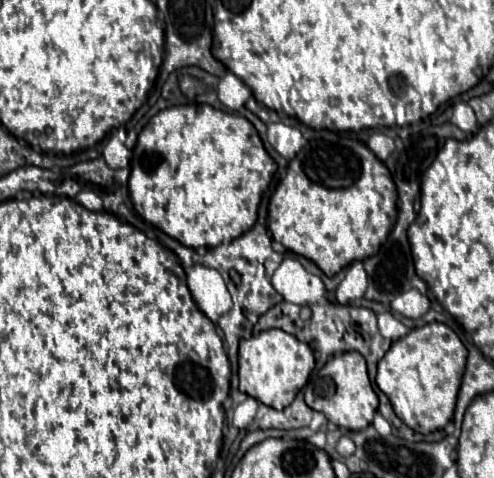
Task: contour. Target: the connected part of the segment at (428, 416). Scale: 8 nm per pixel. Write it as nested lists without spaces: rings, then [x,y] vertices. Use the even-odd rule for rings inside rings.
[[[425,323],[391,345],[379,361],[375,383],[391,401],[399,419],[417,433],[443,429],[455,411],[457,391],[465,373],[467,349],[457,333],[443,323]]]

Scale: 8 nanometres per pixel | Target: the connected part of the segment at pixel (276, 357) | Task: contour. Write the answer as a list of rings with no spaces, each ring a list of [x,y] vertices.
[[[281,329],[261,331],[259,335],[239,343],[239,391],[277,411],[295,399],[295,395],[307,383],[313,367],[315,357],[311,347]]]

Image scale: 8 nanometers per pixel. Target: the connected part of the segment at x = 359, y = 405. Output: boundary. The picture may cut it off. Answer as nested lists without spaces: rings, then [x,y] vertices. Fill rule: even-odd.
[[[357,351],[331,357],[323,369],[309,379],[305,387],[305,403],[309,403],[309,407],[315,411],[323,411],[331,423],[337,423],[349,431],[365,429],[377,411],[377,393],[371,387],[365,359]]]

